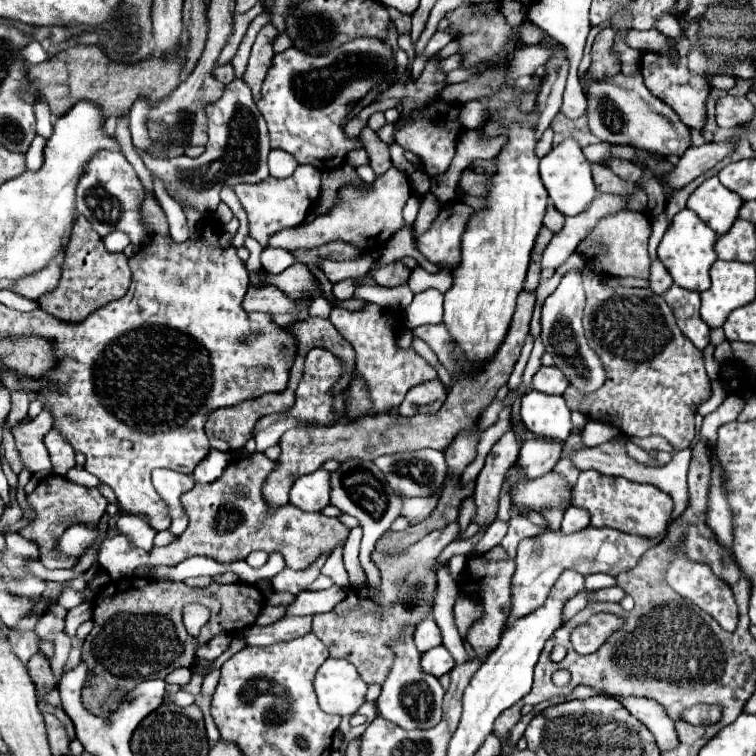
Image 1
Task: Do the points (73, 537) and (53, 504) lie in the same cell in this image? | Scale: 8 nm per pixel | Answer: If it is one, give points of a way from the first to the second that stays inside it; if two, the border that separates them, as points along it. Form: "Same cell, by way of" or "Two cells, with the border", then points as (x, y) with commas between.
Two cells, with the border (79, 559), (61, 555), (56, 550), (56, 542), (71, 525), (76, 525), (79, 522), (90, 523)

